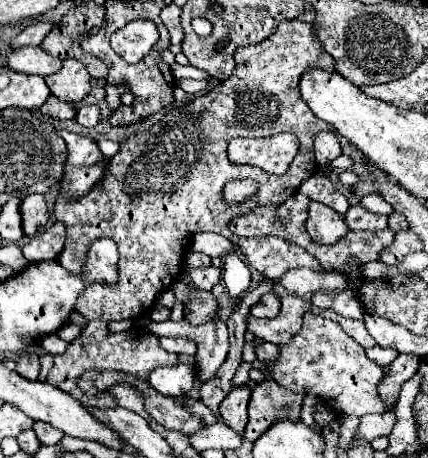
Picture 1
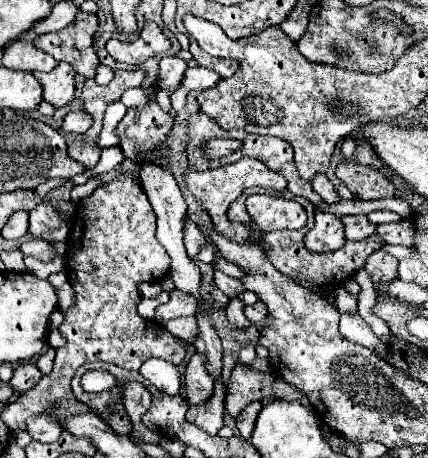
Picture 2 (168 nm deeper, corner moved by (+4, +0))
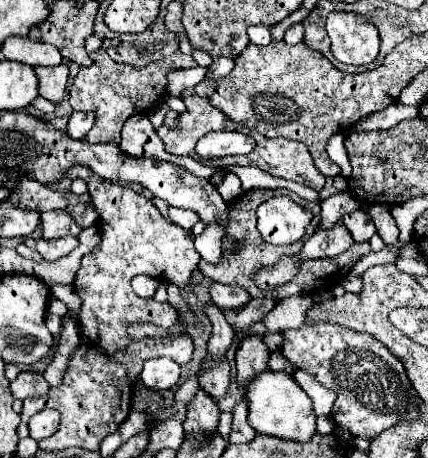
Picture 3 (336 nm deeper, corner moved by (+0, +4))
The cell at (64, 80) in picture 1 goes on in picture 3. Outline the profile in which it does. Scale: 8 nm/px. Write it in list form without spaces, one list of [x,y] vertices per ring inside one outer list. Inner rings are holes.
[[[67,64],[51,66],[51,68],[35,68],[39,78],[39,94],[53,104],[59,104],[63,96],[67,94],[67,80],[69,80],[69,68]]]

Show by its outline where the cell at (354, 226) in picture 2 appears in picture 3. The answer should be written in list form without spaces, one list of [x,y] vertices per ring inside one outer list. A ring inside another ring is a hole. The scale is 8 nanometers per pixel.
[[[355,210],[351,214],[345,214],[343,224],[347,226],[347,230],[351,232],[355,242],[367,242],[375,234],[375,224],[363,210]]]

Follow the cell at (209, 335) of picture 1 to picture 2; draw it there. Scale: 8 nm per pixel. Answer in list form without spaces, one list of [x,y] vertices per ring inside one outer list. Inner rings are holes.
[[[193,354],[189,360],[185,370],[185,390],[189,406],[201,406],[213,396],[213,380],[209,378],[209,372],[205,372],[205,358],[201,354]]]

